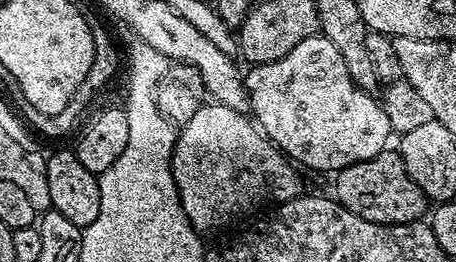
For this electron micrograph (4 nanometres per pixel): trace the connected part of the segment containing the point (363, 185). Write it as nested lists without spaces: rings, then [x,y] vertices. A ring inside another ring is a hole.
[[[395,148],[382,150],[377,156],[373,156],[373,160],[347,166],[338,171],[334,178],[333,194],[338,202],[345,208],[349,208],[349,212],[370,222],[386,226],[418,222],[424,217],[429,206],[429,200],[421,192],[421,188],[417,188],[409,172],[405,172],[405,164],[401,160],[398,149]]]

